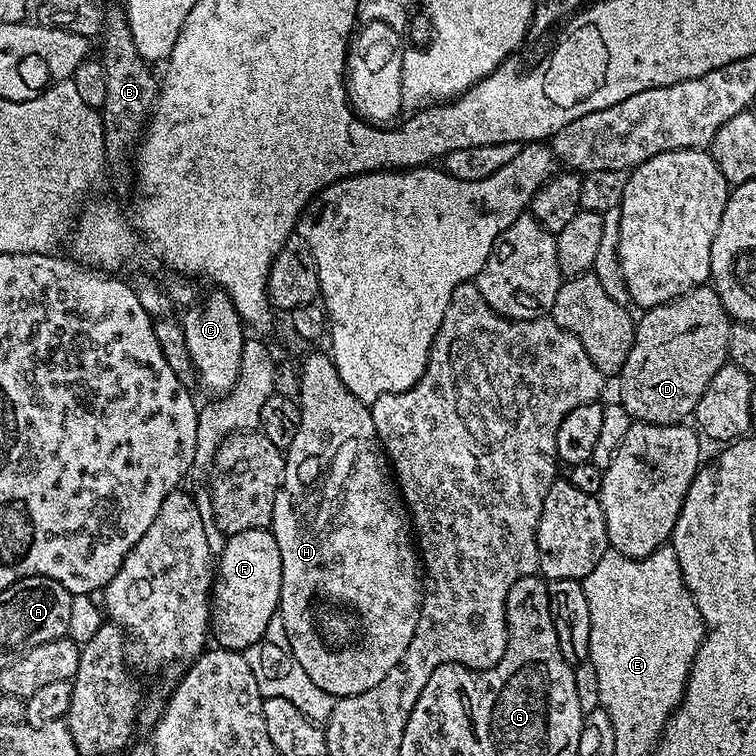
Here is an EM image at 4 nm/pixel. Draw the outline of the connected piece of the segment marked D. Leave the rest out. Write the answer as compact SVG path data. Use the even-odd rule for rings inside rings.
M711 286L690 290L668 304L647 309L641 316L644 317L636 320L634 346L618 373L618 402L632 415L633 421L641 424L679 424L687 421L696 411L698 398L702 398L706 386L710 386L710 378L714 378L714 374L729 363L728 347L733 321L722 306L722 298L718 298L716 289Z

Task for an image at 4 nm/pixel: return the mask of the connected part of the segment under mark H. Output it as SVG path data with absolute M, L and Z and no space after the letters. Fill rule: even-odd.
M316 352L305 358L299 370L298 403L302 422L298 422L298 435L286 450L284 480L276 495L270 525L282 560L278 617L286 626L294 658L298 658L302 670L310 674L315 684L334 698L353 696L378 686L378 682L382 682L382 678L386 678L386 674L402 662L402 654L406 654L410 638L414 638L420 617L422 568L418 563L410 513L382 459L382 445L376 437L371 407L346 390L342 378L338 378L331 355L324 353L323 356ZM314 594L338 603L352 604L367 625L364 641L360 645L340 654L325 651L321 639L313 635L313 623L309 616L312 609L310 600Z

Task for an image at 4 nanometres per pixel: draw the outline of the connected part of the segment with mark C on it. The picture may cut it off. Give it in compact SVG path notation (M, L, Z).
M212 290L212 293L205 300L203 298L197 299L185 312L188 313L182 316L182 323L184 325L184 337L186 338L186 350L190 350L190 358L196 367L199 383L205 384L210 391L214 392L212 394L228 393L235 386L236 379L239 376L243 344L246 339L246 333L244 333L246 325L240 319L234 302L223 290Z

